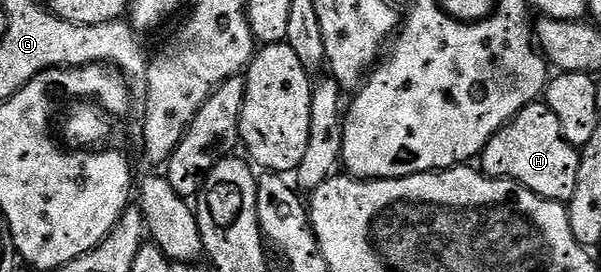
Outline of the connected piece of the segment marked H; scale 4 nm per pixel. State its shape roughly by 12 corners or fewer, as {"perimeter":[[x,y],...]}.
{"perimeter":[[546,102],[485,145],[481,170],[567,205],[580,148]]}

